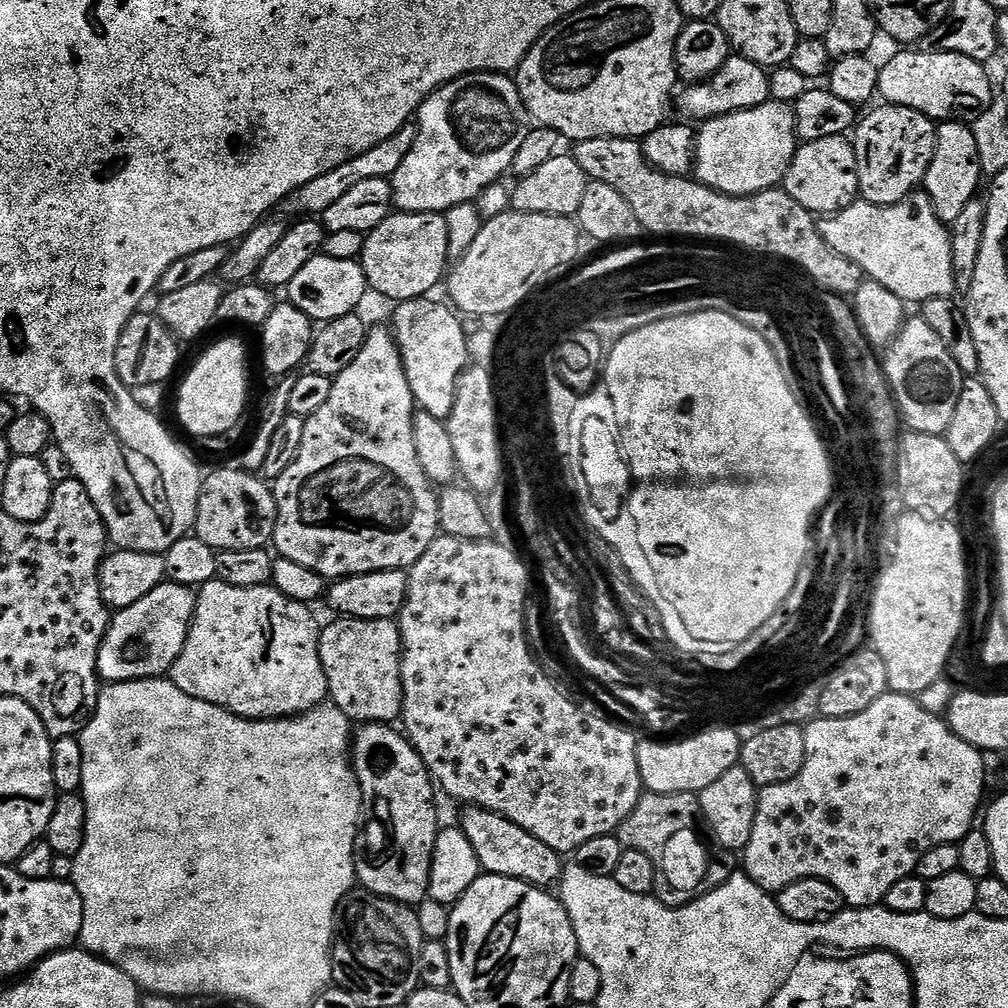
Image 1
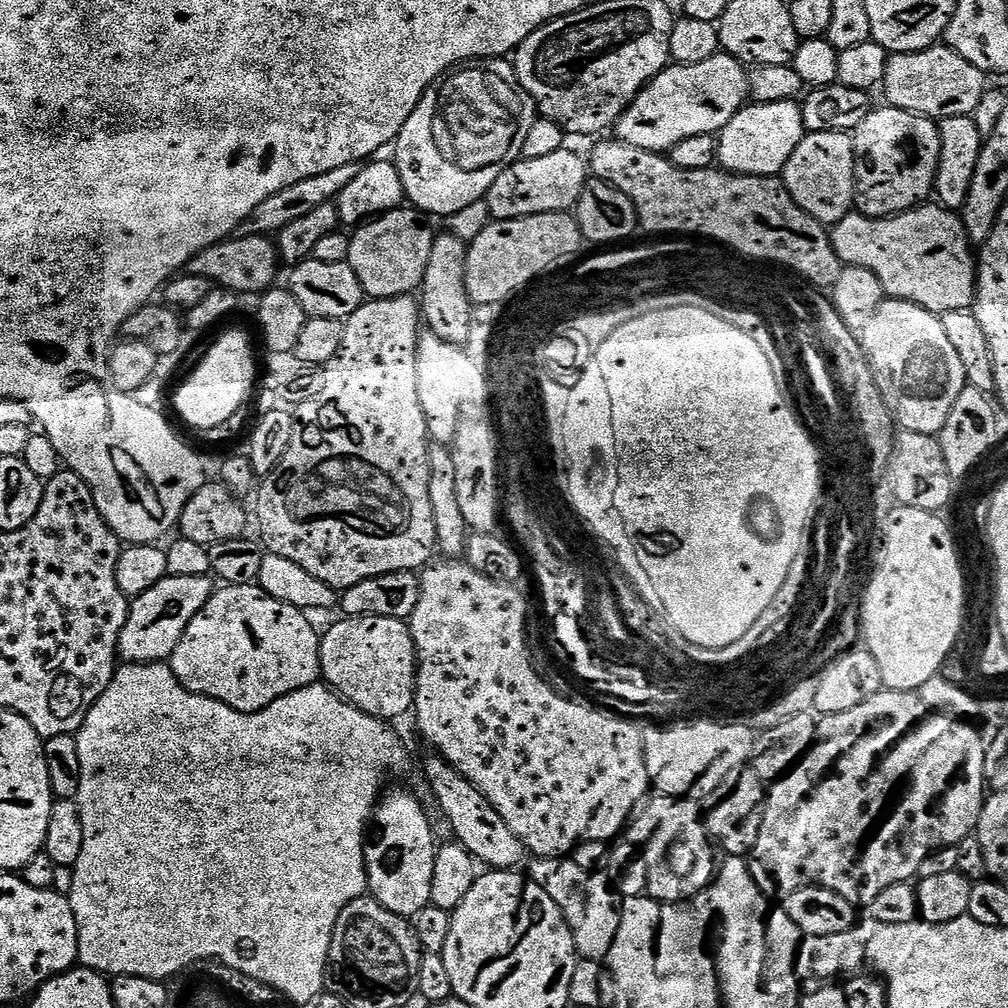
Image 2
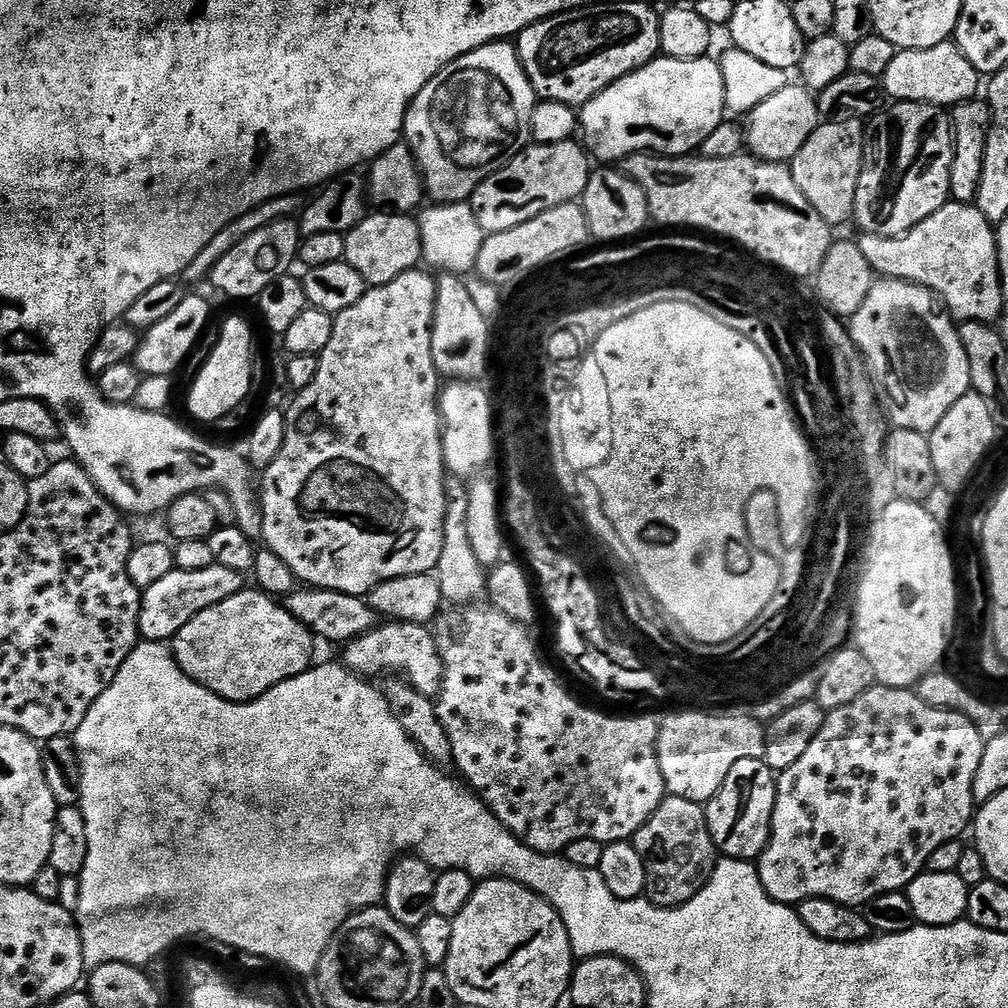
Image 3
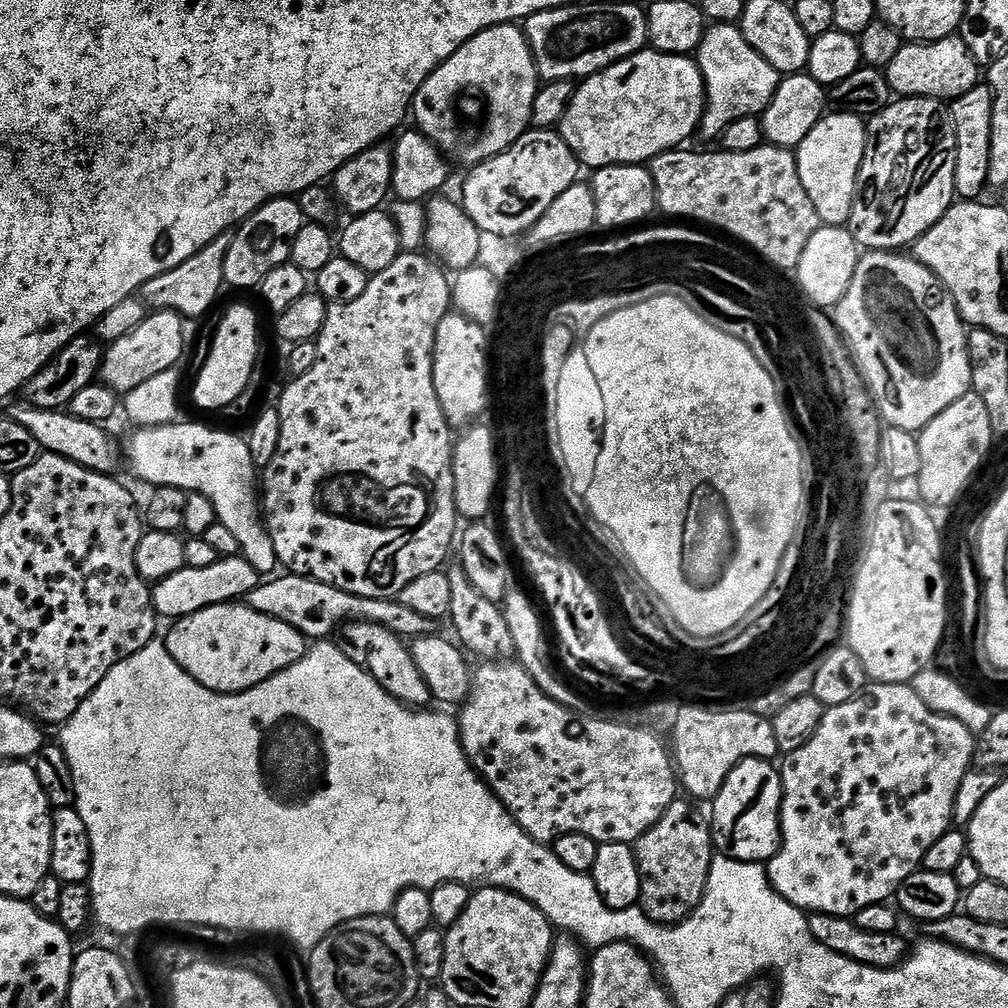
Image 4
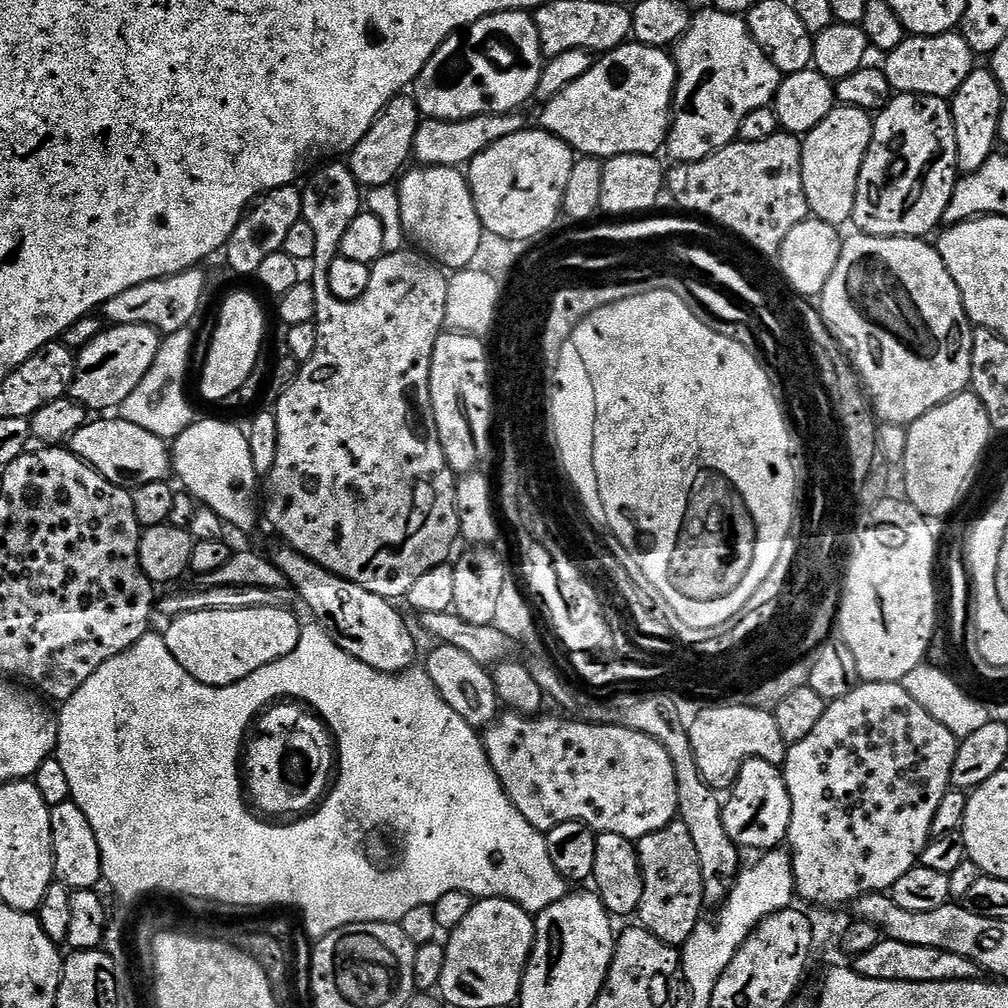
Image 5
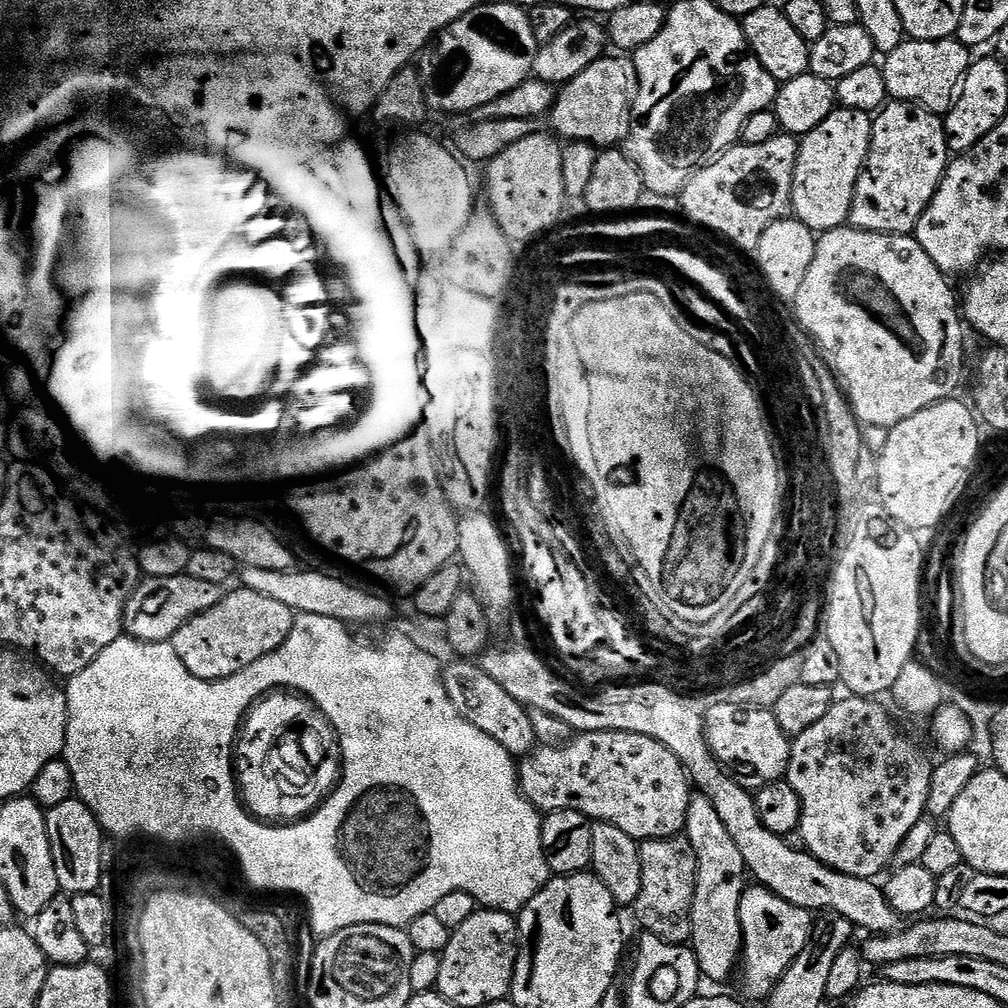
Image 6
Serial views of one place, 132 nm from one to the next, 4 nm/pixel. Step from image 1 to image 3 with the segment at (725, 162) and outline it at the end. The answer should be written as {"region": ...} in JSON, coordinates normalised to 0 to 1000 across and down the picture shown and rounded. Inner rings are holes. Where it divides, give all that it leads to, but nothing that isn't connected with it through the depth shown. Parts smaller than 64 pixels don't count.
{"region":[[[790,81],[783,82],[782,86],[772,89],[772,93],[760,97],[760,101],[753,103],[747,111],[741,112],[740,119],[742,119],[742,123],[740,122],[741,150],[754,159],[767,159],[773,163],[786,160],[792,153],[792,149],[800,145],[804,133],[808,133],[808,129],[815,122],[811,96]]]}

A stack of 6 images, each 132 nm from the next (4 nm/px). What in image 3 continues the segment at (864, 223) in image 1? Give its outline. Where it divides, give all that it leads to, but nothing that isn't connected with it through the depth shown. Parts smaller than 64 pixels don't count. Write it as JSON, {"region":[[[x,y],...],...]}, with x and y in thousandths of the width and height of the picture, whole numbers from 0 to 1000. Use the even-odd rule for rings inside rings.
{"region":[[[941,200],[923,216],[911,220],[897,234],[856,231],[851,238],[866,271],[883,278],[901,278],[924,286],[938,307],[949,318],[969,317],[975,321],[991,318],[998,308],[994,296],[988,226],[968,207],[967,201]]]}

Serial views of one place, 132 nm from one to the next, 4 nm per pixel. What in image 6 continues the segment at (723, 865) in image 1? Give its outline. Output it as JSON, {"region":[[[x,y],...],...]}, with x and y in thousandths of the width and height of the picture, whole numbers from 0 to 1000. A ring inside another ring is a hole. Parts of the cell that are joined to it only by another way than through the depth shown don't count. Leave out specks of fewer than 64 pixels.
{"region":[[[678,828],[662,829],[659,833],[641,833],[635,837],[635,854],[637,855],[637,883],[629,898],[631,913],[639,920],[638,924],[649,931],[657,931],[662,937],[682,938],[687,932],[687,900],[690,882],[690,844]]]}

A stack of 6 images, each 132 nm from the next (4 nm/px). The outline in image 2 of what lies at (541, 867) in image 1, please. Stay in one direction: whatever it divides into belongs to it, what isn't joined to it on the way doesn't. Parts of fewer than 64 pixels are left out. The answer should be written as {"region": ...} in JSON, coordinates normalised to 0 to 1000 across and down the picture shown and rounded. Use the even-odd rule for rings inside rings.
{"region":[[[432,749],[422,756],[421,766],[425,769],[426,776],[429,777],[429,790],[437,800],[438,808],[444,813],[449,825],[452,827],[450,829],[451,836],[457,837],[465,847],[472,850],[477,858],[484,857],[480,859],[483,859],[485,862],[515,862],[521,856],[522,842],[520,836],[512,830],[510,823],[506,823],[506,819],[502,819],[498,808],[494,808],[494,804],[490,804],[486,792],[482,792],[482,788],[478,788],[478,784],[474,784],[474,780],[470,780],[470,776],[463,774],[445,754],[440,753],[439,749]]]}

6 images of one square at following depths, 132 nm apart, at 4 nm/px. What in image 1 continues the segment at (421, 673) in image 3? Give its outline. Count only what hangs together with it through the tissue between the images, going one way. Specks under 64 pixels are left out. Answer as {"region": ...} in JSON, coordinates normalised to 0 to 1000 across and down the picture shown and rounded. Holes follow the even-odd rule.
{"region":[[[333,613],[330,619],[321,619],[317,625],[317,652],[319,653],[319,665],[323,665],[323,677],[325,678],[325,689],[328,697],[332,698],[335,704],[339,704],[339,708],[343,708],[345,713],[352,716],[354,719],[359,718],[383,718],[388,719],[390,716],[397,714],[397,705],[399,704],[399,665],[397,664],[397,620],[392,614],[388,615],[350,615],[348,613]]]}

